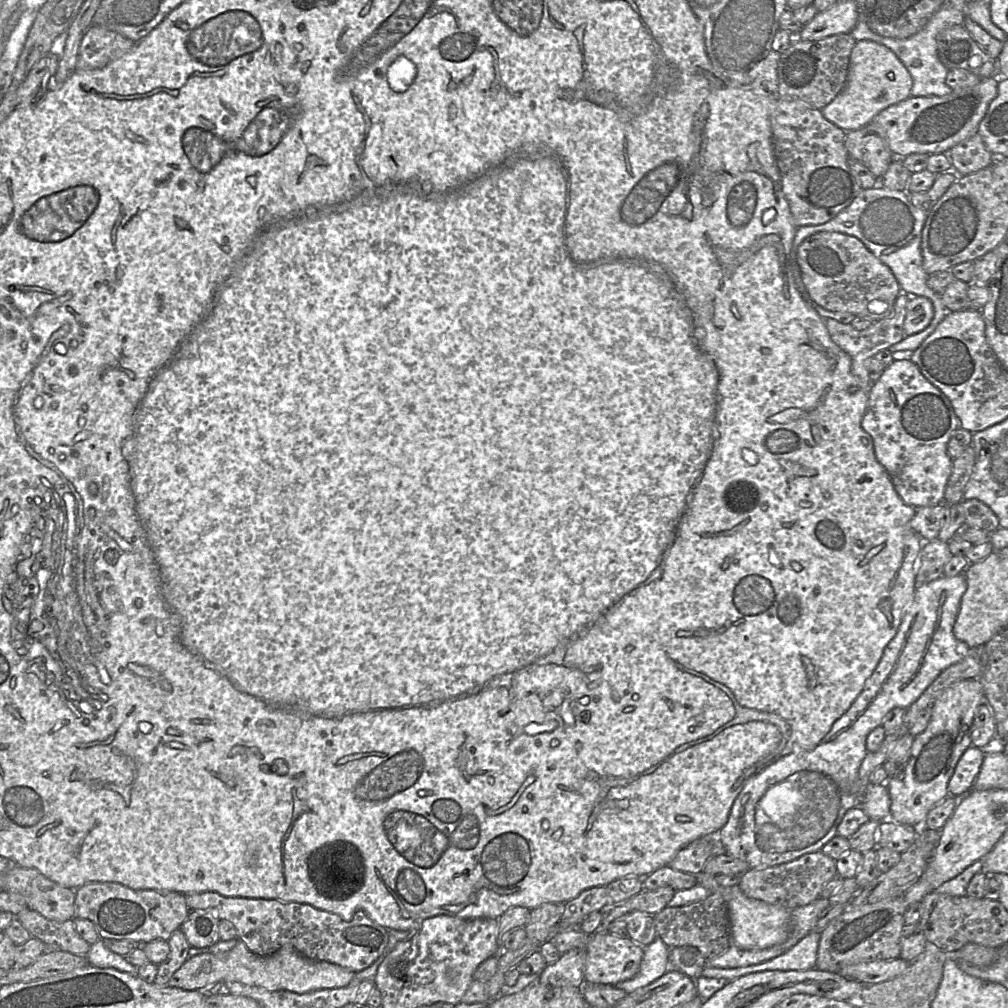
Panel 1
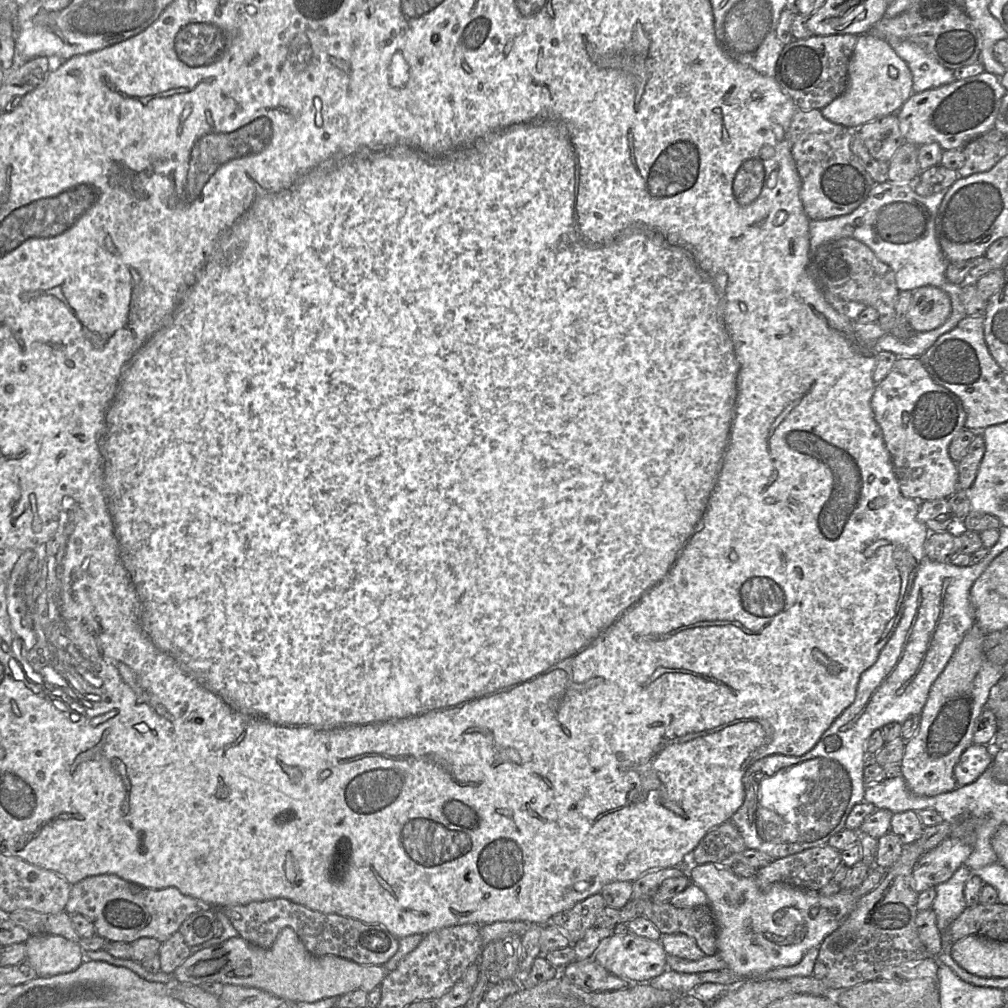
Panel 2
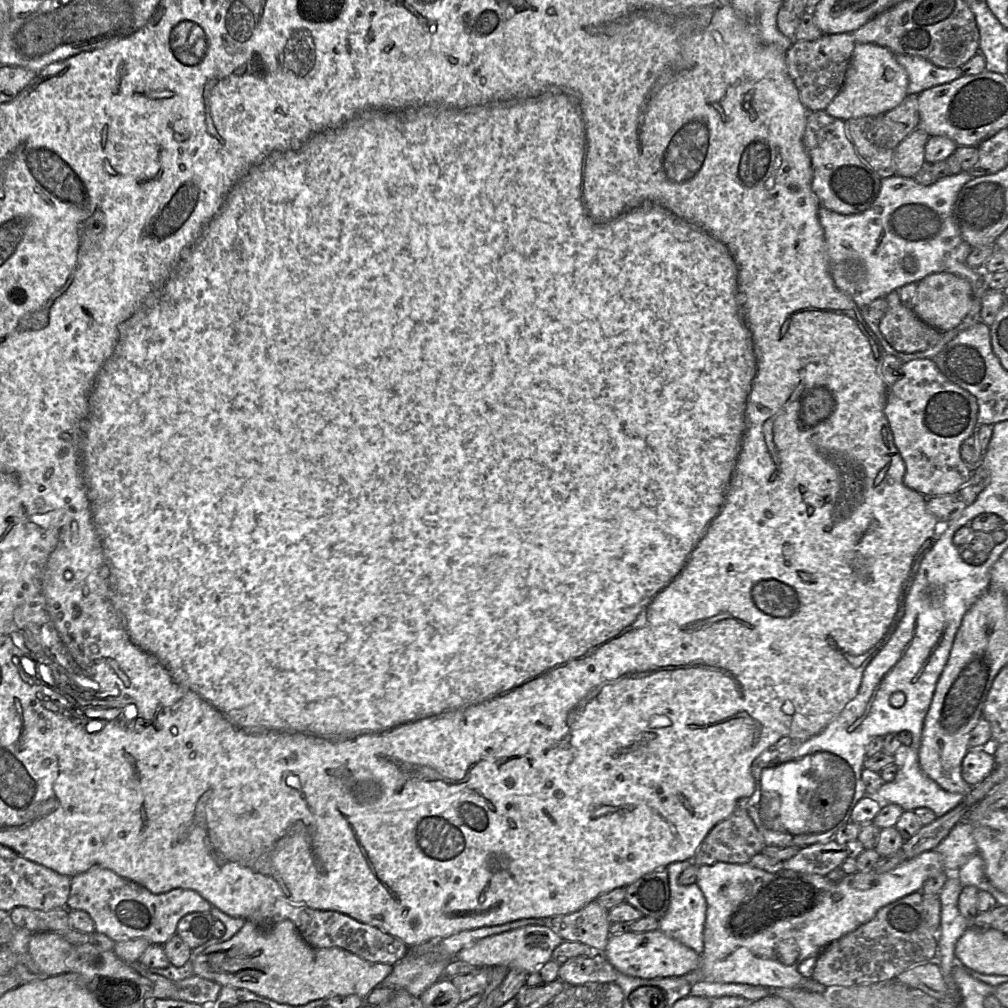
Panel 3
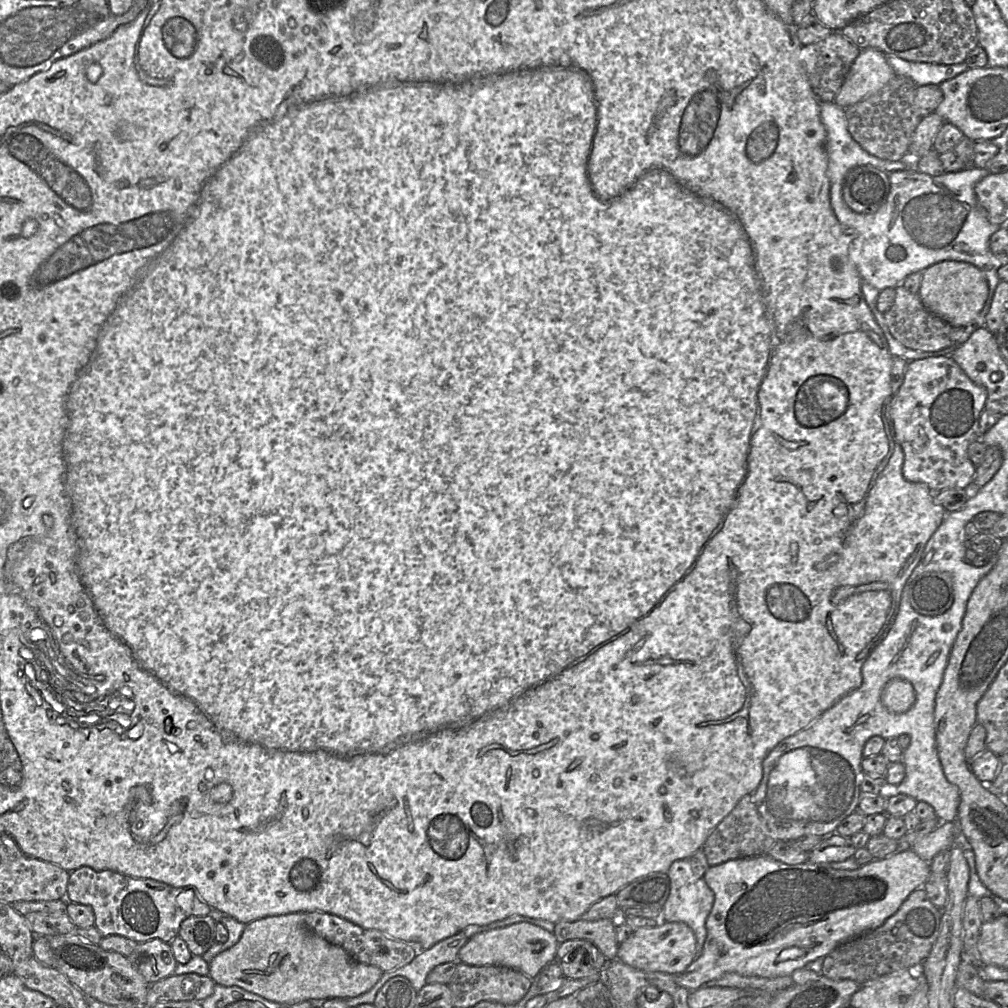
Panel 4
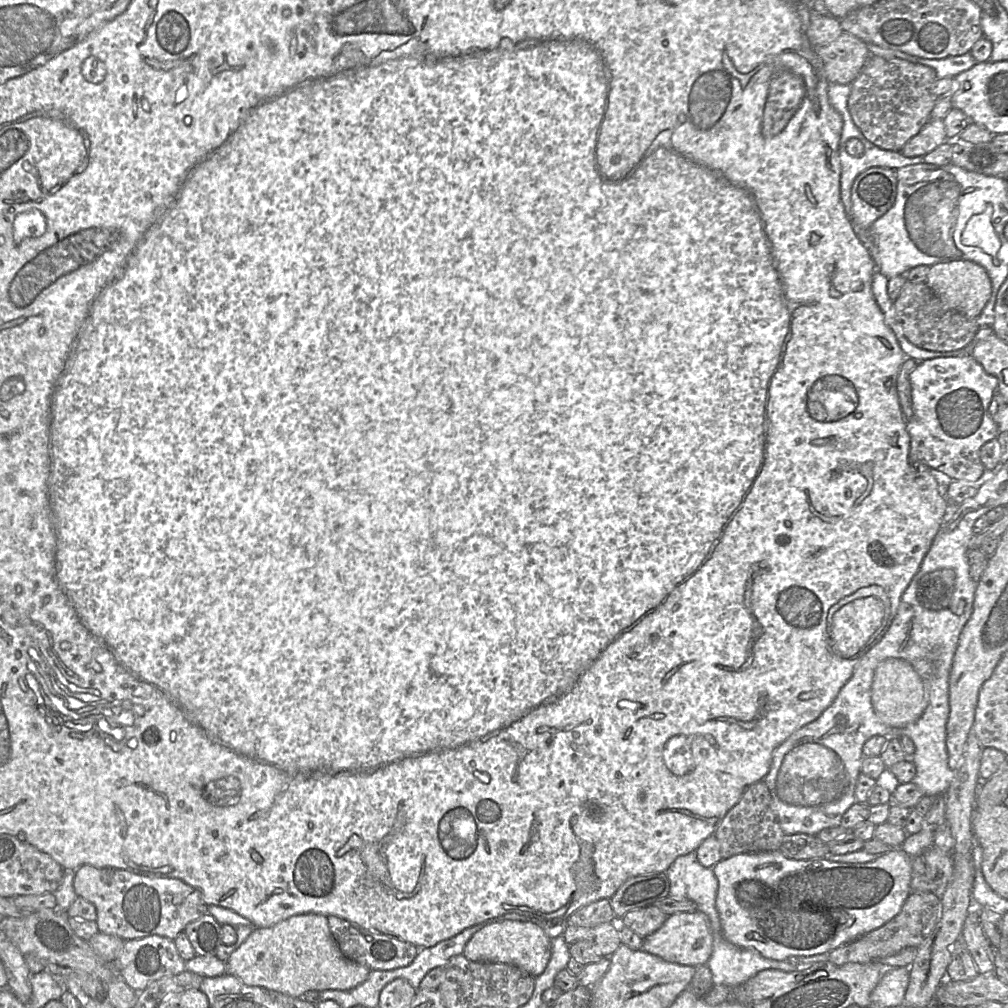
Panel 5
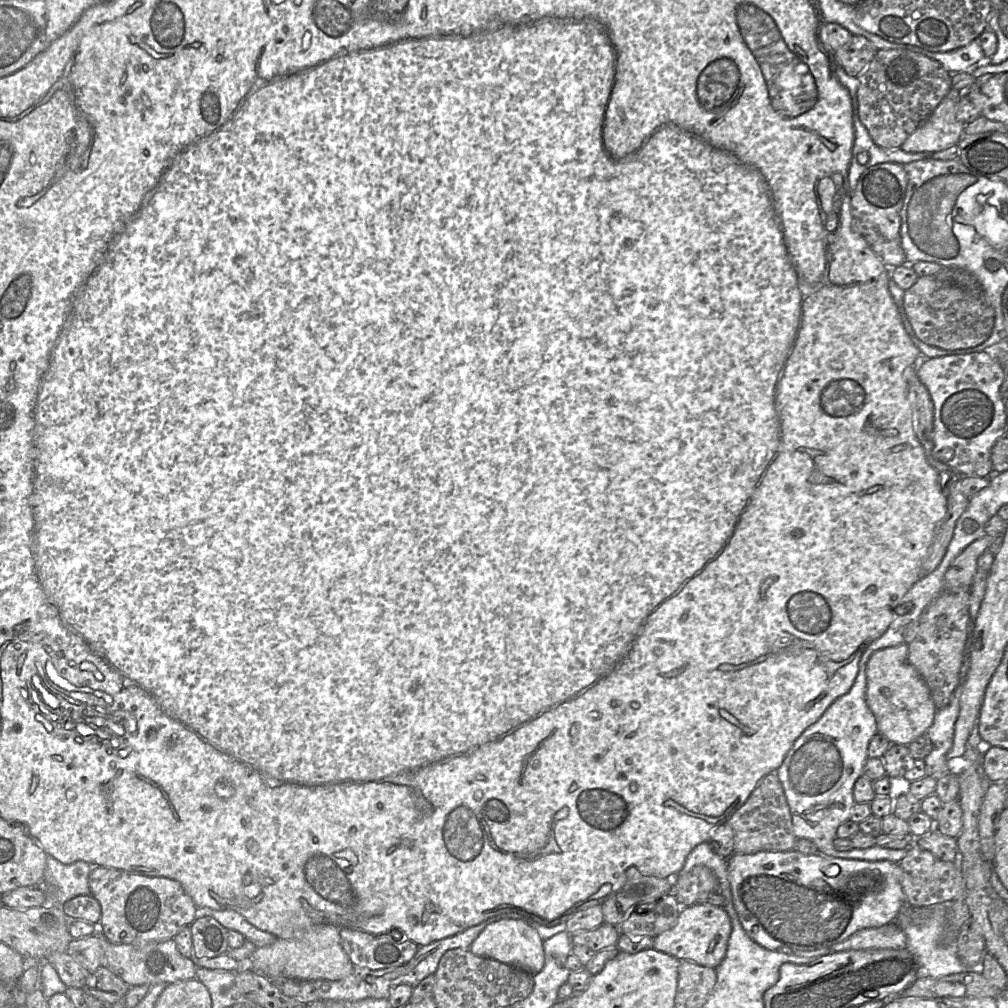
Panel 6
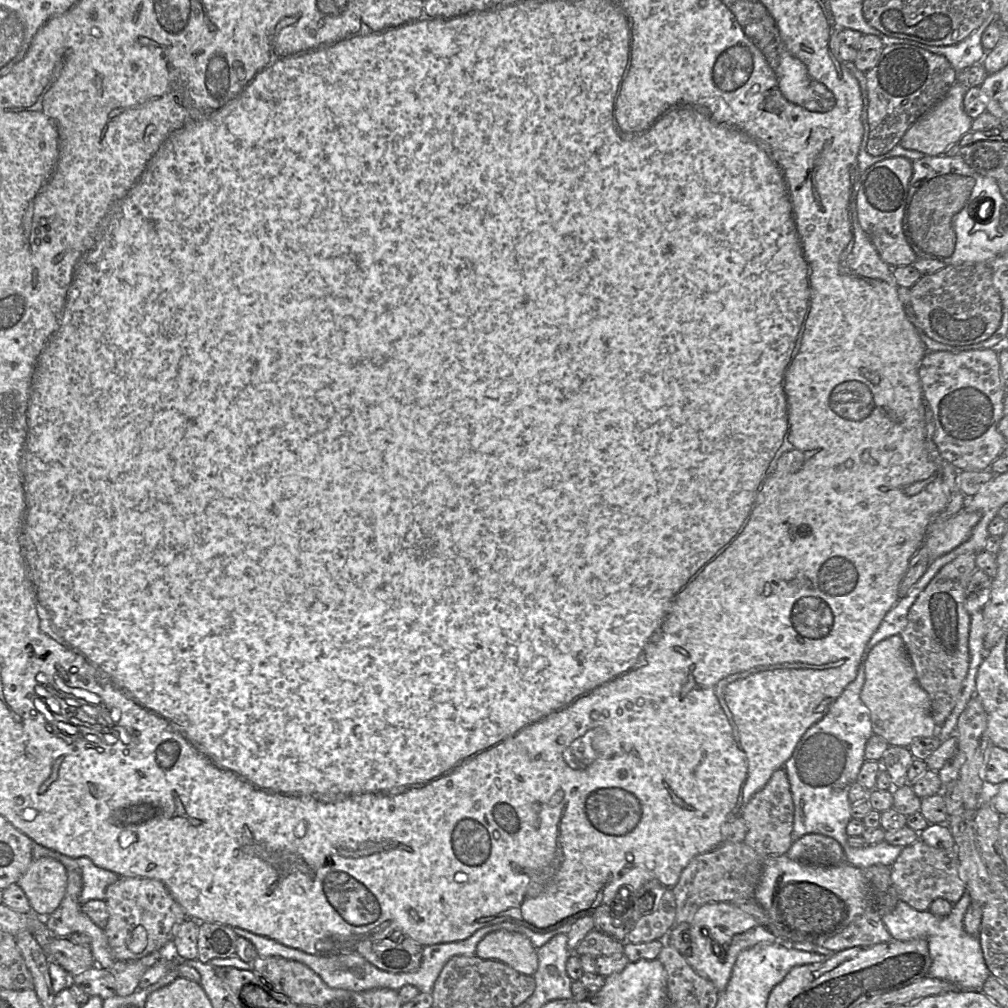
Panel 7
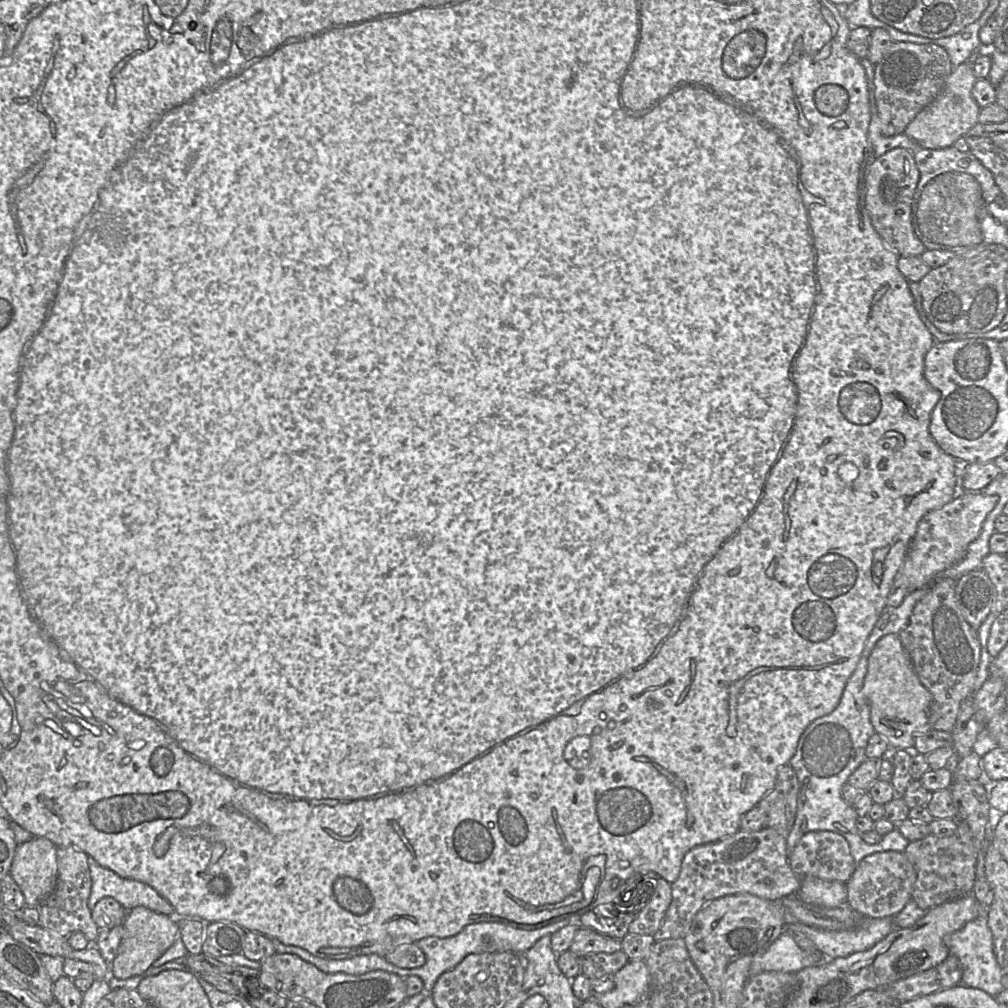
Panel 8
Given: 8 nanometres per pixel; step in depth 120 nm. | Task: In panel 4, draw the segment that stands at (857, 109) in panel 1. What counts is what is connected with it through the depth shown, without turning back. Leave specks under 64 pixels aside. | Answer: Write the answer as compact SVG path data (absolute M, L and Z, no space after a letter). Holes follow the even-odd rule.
M873 48L862 49L834 102L845 109L879 92L895 75L883 52Z

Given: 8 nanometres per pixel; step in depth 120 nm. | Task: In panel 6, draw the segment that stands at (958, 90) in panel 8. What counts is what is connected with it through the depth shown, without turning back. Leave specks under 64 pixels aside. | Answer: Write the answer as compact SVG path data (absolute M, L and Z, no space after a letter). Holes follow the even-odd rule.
M947 96L931 115L902 143L905 152L937 152L957 144L964 135L964 126L956 118L957 99Z

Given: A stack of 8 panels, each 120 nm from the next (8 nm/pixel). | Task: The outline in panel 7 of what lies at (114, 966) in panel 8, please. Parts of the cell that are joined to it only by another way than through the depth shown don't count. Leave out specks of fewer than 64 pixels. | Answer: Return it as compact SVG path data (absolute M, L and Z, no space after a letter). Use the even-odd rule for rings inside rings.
M160 949L137 960L118 961L113 969L116 995L124 997L135 992L145 971L153 966L159 958L165 956L168 951L168 949Z

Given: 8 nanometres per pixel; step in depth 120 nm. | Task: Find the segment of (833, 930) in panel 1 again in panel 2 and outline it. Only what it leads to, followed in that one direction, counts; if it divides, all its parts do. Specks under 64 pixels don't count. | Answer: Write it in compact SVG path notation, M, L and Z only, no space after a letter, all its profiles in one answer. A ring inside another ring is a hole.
M917 841L905 845L899 859L889 868L881 883L870 893L860 898L838 929L827 936L820 945L820 952L814 965L813 976L829 989L847 989L865 982L878 980L882 970L911 961L933 958L918 935L916 918L918 915L918 893L910 887L913 869L924 855Z

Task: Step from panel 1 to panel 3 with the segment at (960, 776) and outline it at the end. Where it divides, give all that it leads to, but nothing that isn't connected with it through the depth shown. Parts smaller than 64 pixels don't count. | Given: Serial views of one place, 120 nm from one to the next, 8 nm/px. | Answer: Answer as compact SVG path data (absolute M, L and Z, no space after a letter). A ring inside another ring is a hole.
M994 747L972 748L965 755L962 762L962 777L975 786L987 778L996 767Z

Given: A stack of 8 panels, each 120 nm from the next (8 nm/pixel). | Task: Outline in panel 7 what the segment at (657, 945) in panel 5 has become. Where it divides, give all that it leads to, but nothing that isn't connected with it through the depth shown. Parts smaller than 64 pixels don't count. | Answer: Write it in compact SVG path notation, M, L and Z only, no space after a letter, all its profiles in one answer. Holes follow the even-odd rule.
M710 902L700 906L688 921L676 923L665 937L688 964L722 992L730 979L738 955L755 945L774 943L776 937L753 916L746 914L731 902Z

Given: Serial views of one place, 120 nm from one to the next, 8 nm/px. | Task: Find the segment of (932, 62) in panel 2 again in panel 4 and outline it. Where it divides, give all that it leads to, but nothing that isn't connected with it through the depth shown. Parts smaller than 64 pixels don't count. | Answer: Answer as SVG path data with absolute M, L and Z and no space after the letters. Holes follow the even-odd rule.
M884 54L895 74L912 79L915 84L925 86L940 85L968 70L965 62L953 65L911 62L892 54Z

